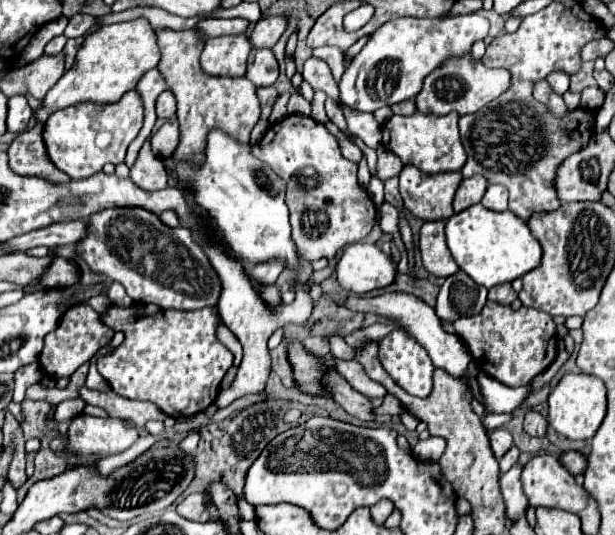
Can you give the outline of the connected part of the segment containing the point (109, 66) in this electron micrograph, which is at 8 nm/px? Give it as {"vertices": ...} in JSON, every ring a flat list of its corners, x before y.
{"vertices":[[145,18,99,28,85,38,83,46,77,52,75,64,47,92,41,108,35,110,35,122,45,124,53,112,79,102,97,102,97,104,119,102,125,92,137,86,137,82,147,70,159,64,159,60,161,50,157,46,157,34]]}

